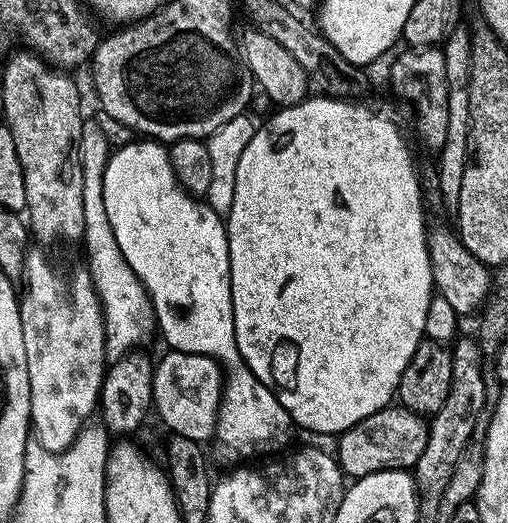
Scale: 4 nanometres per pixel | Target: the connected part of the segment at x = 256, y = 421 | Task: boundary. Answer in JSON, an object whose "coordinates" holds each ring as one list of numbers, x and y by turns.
{"coordinates":[[145,137,142,143,125,143,114,150,107,159,102,173,103,204,115,241,133,270,134,277,141,283,153,303,156,330,176,351,206,355,216,359,223,371,221,388,221,410,217,412,215,428,216,442,225,446,225,451,237,461,249,461,258,451,261,457,269,457,280,447,289,443,289,434,295,431,287,409,279,405,273,391,267,389,251,373,241,360,239,345,235,341,235,321,231,305,231,277,229,276,229,242,225,232,225,219,213,212,208,205,201,207,196,198,185,191,177,182,169,152,160,142]]}

